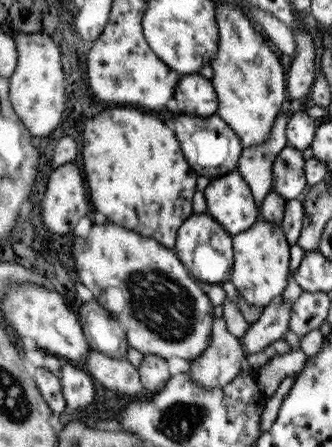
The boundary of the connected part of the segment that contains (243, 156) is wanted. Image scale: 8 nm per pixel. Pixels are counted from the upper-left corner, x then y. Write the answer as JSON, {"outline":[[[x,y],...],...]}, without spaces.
{"outline":[[[277,114],[269,129],[266,141],[243,147],[237,159],[235,171],[247,183],[253,202],[259,210],[265,195],[270,192],[273,160],[286,145],[287,119],[285,114]]]}

